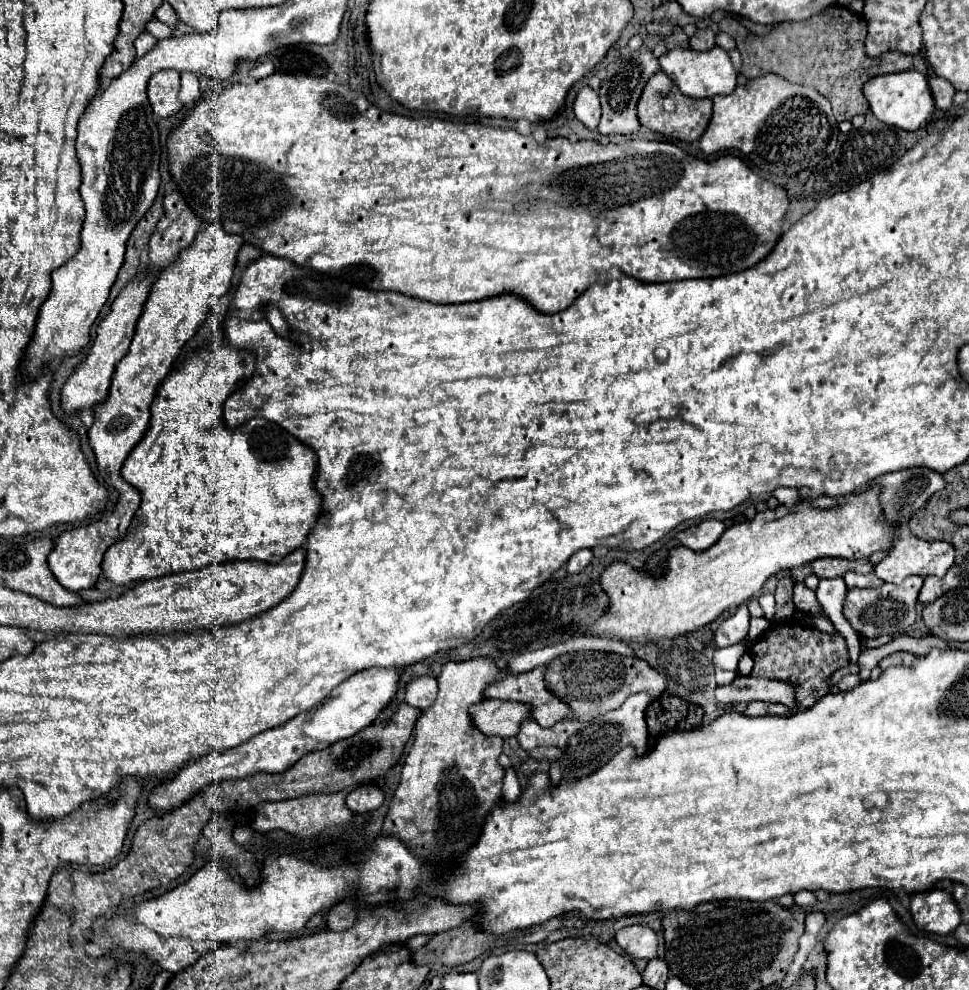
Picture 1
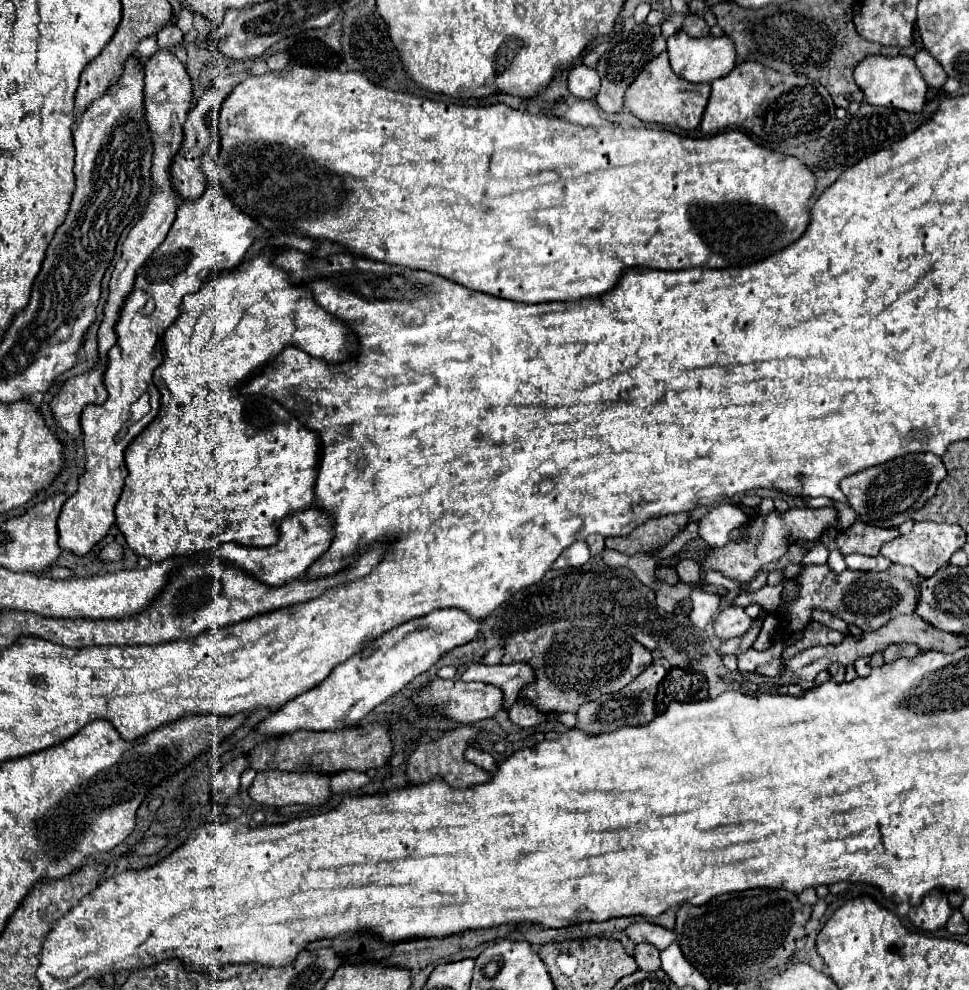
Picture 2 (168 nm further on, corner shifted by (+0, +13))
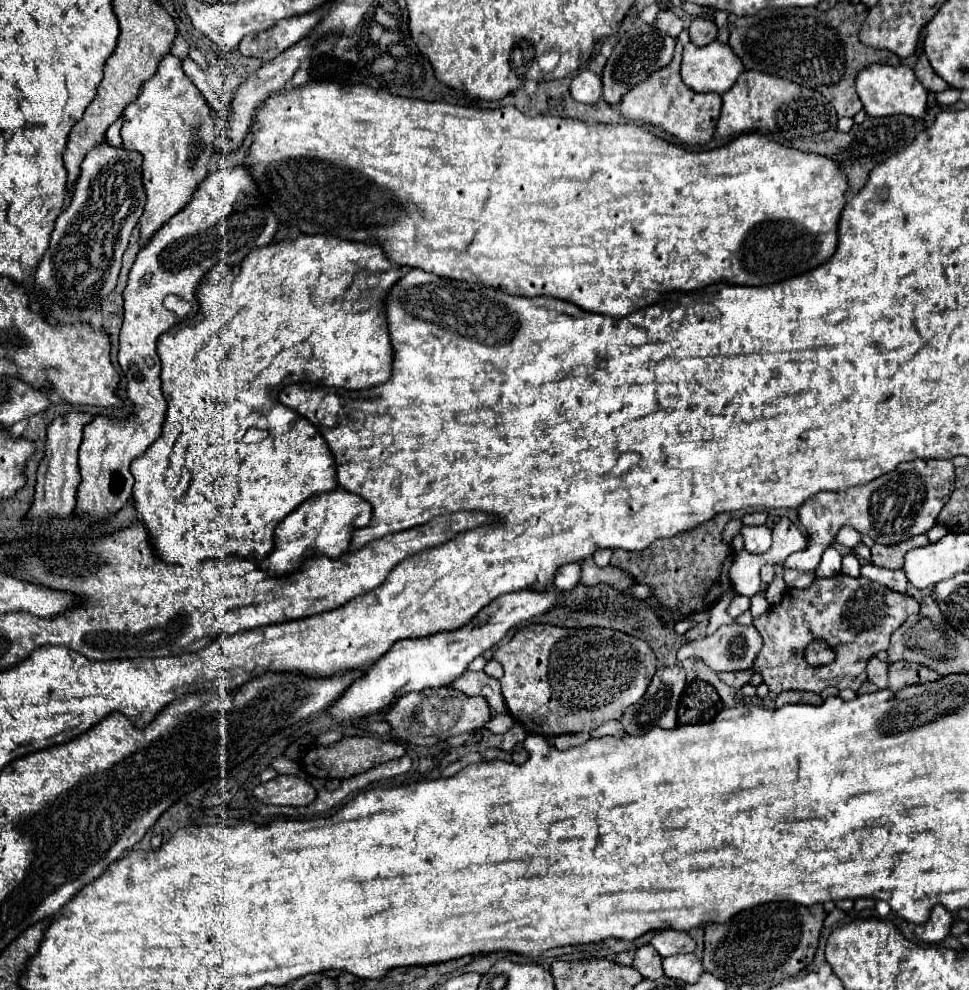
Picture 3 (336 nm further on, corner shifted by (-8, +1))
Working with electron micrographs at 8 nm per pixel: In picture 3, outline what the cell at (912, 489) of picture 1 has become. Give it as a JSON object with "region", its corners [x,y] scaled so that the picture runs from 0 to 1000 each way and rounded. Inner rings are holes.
{"region":[[[942,465],[928,469],[922,477],[903,483],[897,489],[880,491],[872,497],[847,497],[841,505],[835,505],[825,513],[825,523],[835,537],[833,556],[816,560],[810,576],[841,576],[849,556],[860,547],[864,535],[870,529],[899,541],[907,549],[926,549],[946,539],[955,539],[967,525],[967,519],[977,509],[983,497],[983,469],[981,465]]]}

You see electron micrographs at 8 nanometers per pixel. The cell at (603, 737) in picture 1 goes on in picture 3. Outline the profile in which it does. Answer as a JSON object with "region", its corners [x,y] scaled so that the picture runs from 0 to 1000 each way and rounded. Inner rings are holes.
{"region":[[[690,673],[684,677],[678,677],[674,683],[674,689],[670,691],[668,699],[664,701],[664,707],[659,707],[657,711],[649,713],[643,717],[643,723],[639,727],[639,731],[645,735],[645,741],[649,743],[659,743],[670,739],[672,735],[680,733],[686,737],[692,737],[699,733],[699,711],[701,711],[701,703],[707,695],[707,677],[701,673]]]}

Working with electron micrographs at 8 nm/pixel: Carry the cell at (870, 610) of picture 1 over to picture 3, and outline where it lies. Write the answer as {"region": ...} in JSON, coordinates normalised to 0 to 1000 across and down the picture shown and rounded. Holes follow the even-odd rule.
{"region":[[[862,580],[860,584],[841,584],[833,596],[820,596],[820,594],[812,596],[804,612],[796,614],[785,624],[777,626],[779,634],[787,642],[787,655],[783,663],[779,665],[777,677],[787,683],[787,689],[794,693],[798,701],[804,701],[810,697],[831,697],[831,699],[847,701],[847,697],[853,693],[862,693],[864,697],[872,697],[872,695],[886,697],[886,693],[895,687],[893,669],[899,663],[903,663],[907,657],[915,657],[920,640],[942,620],[948,620],[948,606],[938,602],[936,598],[932,600],[932,598],[917,596],[891,582],[880,584],[874,580]],[[841,644],[849,644],[851,648],[856,648],[856,653],[862,655],[864,665],[858,671],[851,671],[845,675],[831,671],[829,667],[831,653]]]}

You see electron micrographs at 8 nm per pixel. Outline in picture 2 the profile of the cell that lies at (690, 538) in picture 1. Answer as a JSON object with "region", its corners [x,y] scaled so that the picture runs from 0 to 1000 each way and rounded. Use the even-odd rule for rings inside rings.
{"region":[[[744,509],[730,517],[721,527],[721,539],[734,554],[746,554],[756,535],[769,535],[775,523],[756,509]]]}

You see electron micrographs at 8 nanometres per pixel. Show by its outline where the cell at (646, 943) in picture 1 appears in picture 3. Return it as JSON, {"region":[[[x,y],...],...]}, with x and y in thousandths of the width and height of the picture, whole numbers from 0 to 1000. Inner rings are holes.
{"region":[[[684,939],[684,941],[678,941],[672,947],[670,954],[684,968],[695,966],[695,964],[703,964],[703,962],[715,962],[717,960],[717,949],[709,941],[701,941],[701,939]]]}

